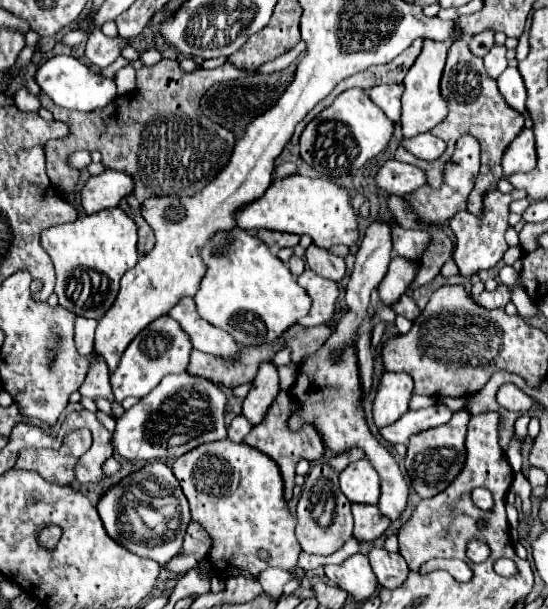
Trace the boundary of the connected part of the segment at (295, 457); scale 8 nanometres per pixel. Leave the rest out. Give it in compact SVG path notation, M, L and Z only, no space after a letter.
M280 392L276 396L276 400L272 402L272 406L268 408L268 414L266 418L254 426L250 430L250 434L244 438L246 444L258 448L260 452L264 452L266 456L270 456L278 468L280 468L280 474L282 474L282 480L284 480L284 498L290 502L292 500L292 488L294 488L294 468L300 460L308 460L308 462L314 462L314 460L320 460L324 454L326 454L326 446L322 442L322 436L318 434L318 430L314 430L314 426L302 426L300 430L292 432L288 428L288 418L298 412L300 406L294 398L290 398L286 392Z

